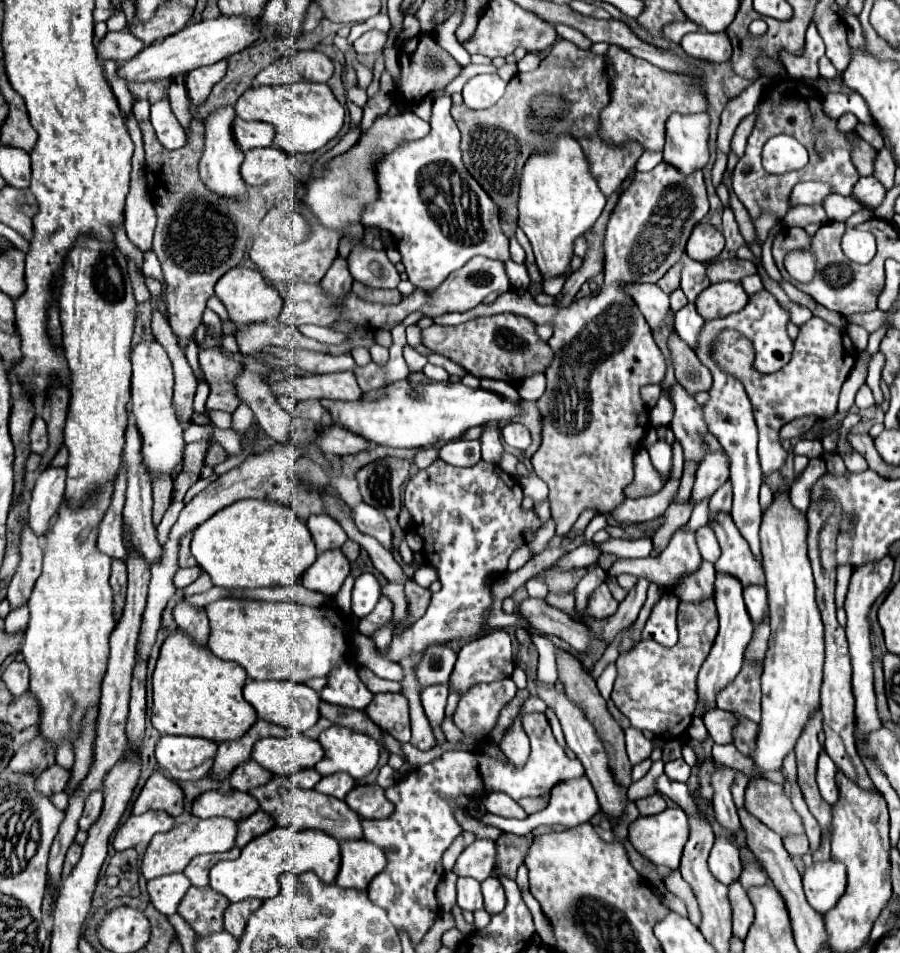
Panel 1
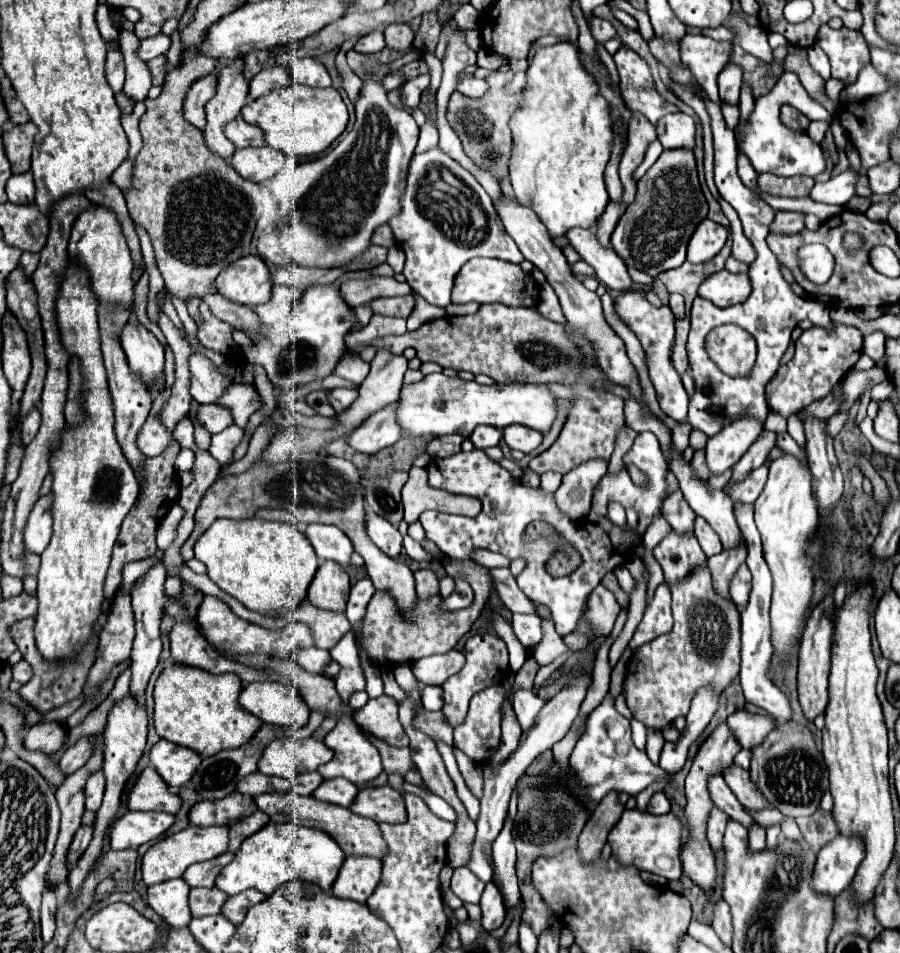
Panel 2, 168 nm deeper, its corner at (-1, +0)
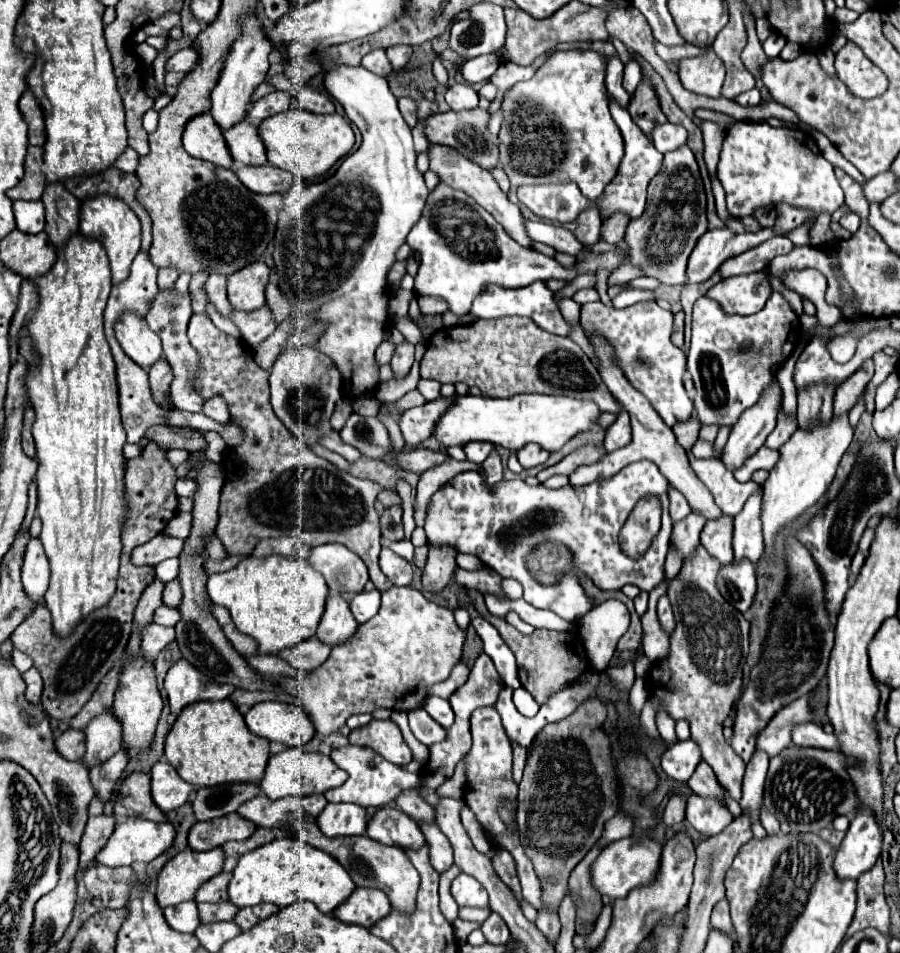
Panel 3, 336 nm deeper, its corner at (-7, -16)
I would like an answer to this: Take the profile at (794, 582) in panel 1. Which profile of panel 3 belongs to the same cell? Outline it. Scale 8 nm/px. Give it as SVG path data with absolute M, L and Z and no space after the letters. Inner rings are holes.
M834 414L828 422L814 420L808 428L798 428L788 438L788 444L784 444L784 448L778 448L780 460L776 462L776 468L770 470L768 480L764 482L762 524L766 552L772 550L772 540L780 526L798 518L808 506L816 504L824 496L826 488L834 480L842 454L852 442L852 434L854 428L848 422L848 414Z

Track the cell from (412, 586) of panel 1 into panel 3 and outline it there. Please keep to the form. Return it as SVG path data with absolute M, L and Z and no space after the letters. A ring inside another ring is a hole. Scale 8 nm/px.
M428 544L428 562L422 574L424 590L440 592L452 580L456 568L456 548L436 548Z

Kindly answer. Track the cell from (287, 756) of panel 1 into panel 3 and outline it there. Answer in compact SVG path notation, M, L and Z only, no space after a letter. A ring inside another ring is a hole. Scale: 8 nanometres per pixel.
M284 748L282 752L270 756L264 778L260 782L260 790L264 796L272 800L280 800L286 796L310 796L310 794L322 794L330 788L342 786L348 780L348 774L338 768L330 756L320 752L304 752L302 748Z

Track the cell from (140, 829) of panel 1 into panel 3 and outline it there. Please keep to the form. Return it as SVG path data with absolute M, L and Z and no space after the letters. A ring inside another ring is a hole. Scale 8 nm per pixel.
M126 818L122 824L114 828L114 834L106 842L106 846L96 854L96 862L104 866L130 866L134 862L152 862L174 842L174 826L168 822L152 822L142 818Z

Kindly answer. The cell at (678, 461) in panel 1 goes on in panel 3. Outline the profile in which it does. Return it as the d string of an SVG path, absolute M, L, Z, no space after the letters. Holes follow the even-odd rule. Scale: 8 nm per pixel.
M692 414L692 420L686 420L686 424L676 424L676 428L672 428L672 432L682 448L692 448L692 444L698 440L700 426L702 426L700 420L696 420L696 416Z

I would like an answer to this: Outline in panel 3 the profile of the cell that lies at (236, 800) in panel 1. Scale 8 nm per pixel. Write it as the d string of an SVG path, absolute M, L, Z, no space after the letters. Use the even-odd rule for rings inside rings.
M228 814L210 822L196 822L188 836L188 846L196 852L212 850L228 840L246 840L252 836L256 826L236 814Z

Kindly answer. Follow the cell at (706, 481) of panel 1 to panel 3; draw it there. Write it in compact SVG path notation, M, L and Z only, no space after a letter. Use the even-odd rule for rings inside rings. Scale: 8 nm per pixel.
M776 382L772 384L772 388L768 388L768 396L764 396L760 404L754 404L752 408L744 410L744 416L740 416L740 420L734 424L722 452L722 462L730 472L740 468L744 460L766 442L766 436L776 426L780 406L782 406L782 388Z

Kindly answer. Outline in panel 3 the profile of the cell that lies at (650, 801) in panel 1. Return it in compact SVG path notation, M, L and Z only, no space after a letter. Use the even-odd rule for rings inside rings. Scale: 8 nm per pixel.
M672 794L668 800L668 806L662 814L662 820L666 824L674 824L674 822L682 822L686 816L686 798L680 794Z

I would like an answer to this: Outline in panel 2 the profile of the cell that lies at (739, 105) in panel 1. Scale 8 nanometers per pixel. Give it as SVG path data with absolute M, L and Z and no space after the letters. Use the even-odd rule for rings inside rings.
M730 62L718 76L718 88L720 88L722 102L726 102L730 106L738 106L740 88L742 88L742 68Z

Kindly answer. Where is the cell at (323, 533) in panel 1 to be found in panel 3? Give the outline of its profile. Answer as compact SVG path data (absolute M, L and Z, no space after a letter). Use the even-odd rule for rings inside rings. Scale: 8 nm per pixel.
M322 544L310 550L308 564L320 572L330 594L358 594L368 582L366 564L342 544Z

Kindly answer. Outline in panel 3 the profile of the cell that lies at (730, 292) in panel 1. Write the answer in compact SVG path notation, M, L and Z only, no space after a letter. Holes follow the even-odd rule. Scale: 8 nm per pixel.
M766 272L732 276L720 280L712 290L708 290L708 298L716 300L728 314L754 314L760 312L772 294L770 278Z

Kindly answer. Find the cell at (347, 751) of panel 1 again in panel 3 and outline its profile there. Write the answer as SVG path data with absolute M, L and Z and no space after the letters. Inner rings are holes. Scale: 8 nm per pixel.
M346 746L346 748L338 748L332 752L332 760L348 772L348 780L346 784L342 784L340 788L332 788L328 790L324 796L328 802L354 802L362 808L382 808L390 802L396 800L396 796L400 796L400 792L404 792L404 788L412 788L420 782L418 774L410 774L406 770L402 770L400 766L384 760L382 756L378 756L376 752L372 752L370 748L356 748L356 746Z

